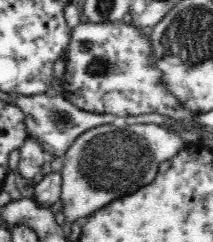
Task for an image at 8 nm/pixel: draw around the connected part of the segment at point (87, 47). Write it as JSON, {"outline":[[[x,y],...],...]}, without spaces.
{"outline":[[[85,22],[80,23],[72,31],[68,44],[65,75],[62,76],[64,98],[67,98],[80,110],[95,114],[115,114],[122,119],[129,115],[159,113],[173,119],[188,121],[191,116],[177,99],[171,97],[162,86],[162,74],[152,62],[149,36],[142,36],[140,30],[123,22]]]}

